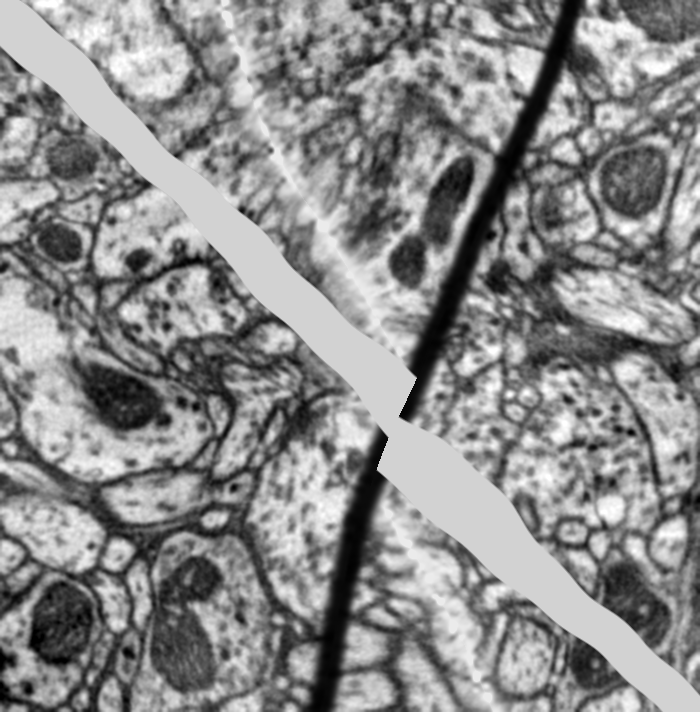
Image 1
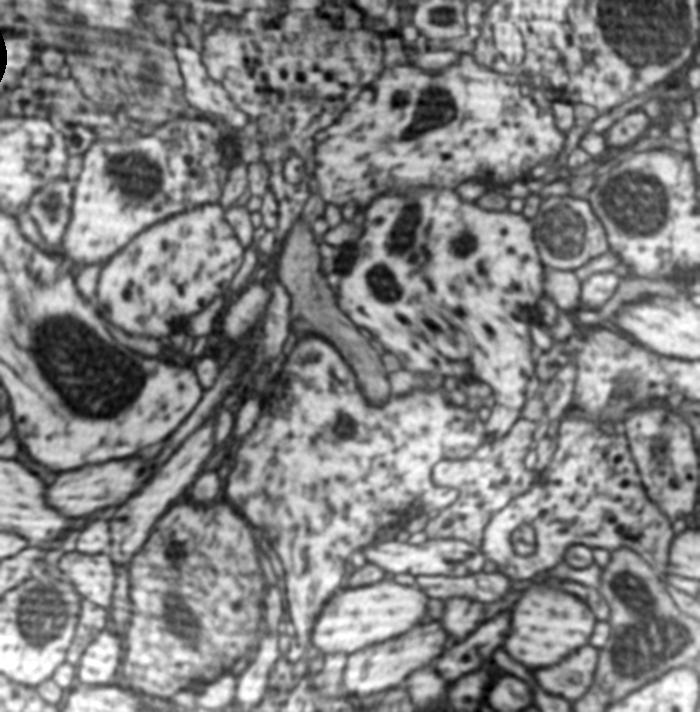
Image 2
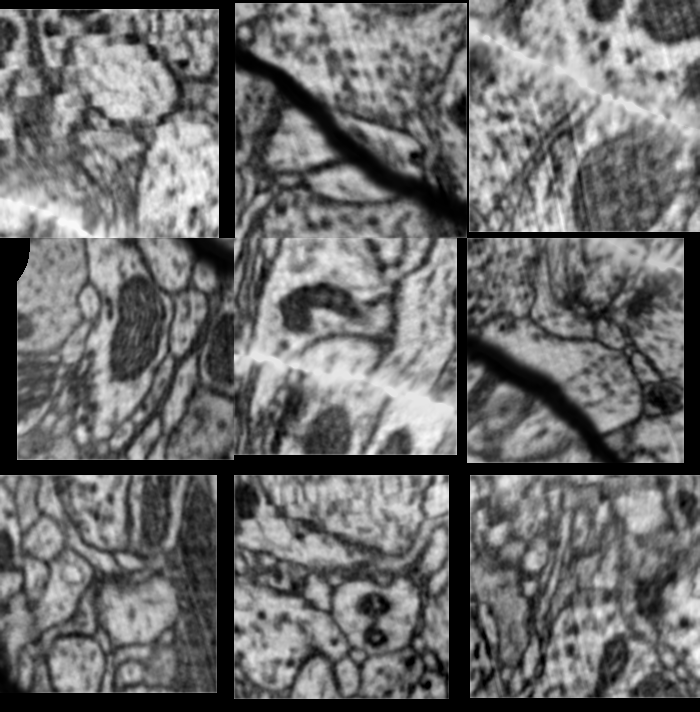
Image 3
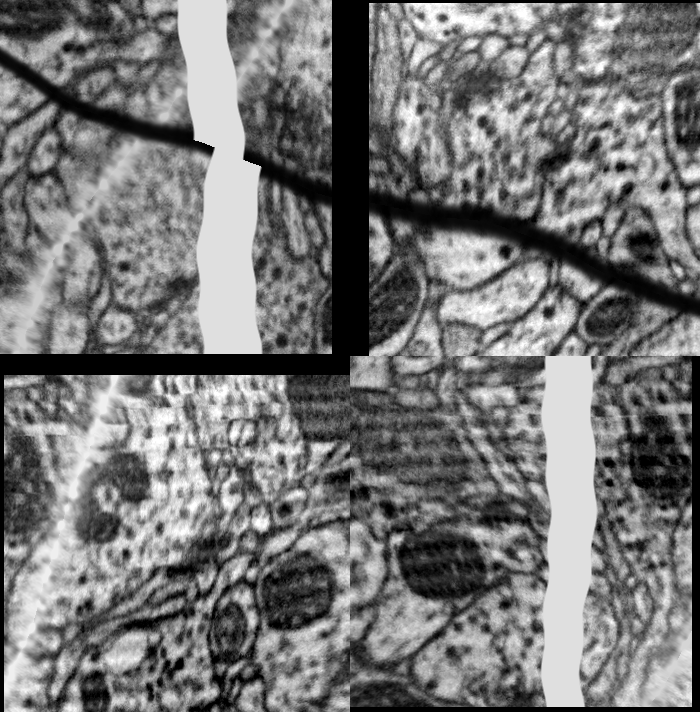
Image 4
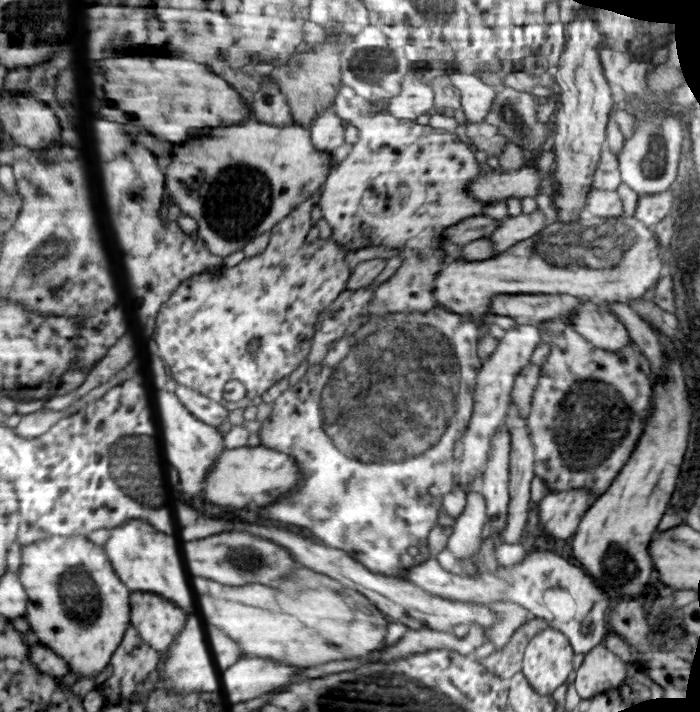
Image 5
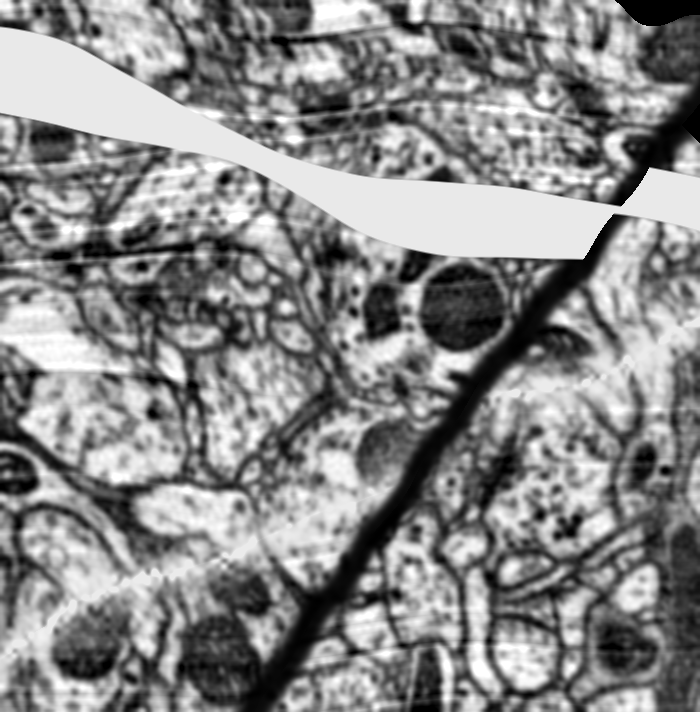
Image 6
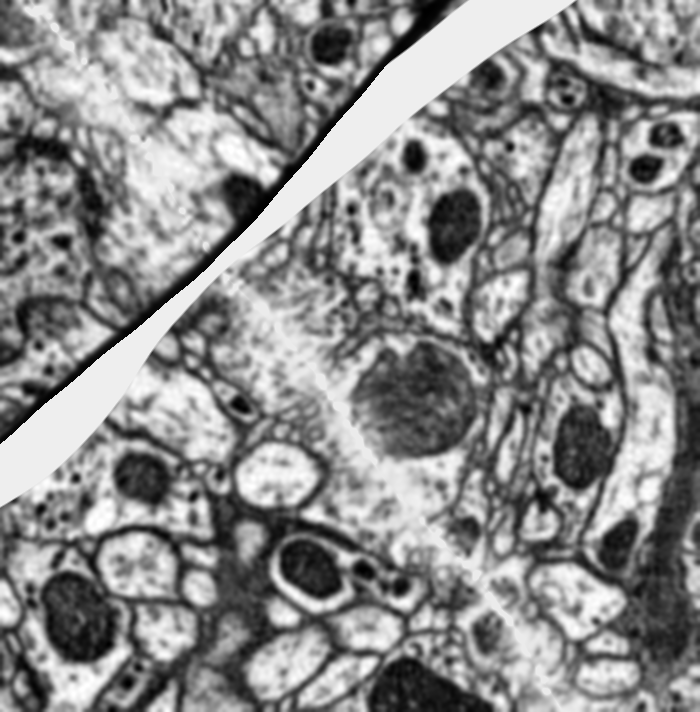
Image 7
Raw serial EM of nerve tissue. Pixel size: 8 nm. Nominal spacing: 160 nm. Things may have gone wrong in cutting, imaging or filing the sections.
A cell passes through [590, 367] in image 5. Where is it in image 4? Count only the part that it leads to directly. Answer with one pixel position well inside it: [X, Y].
[617, 152]

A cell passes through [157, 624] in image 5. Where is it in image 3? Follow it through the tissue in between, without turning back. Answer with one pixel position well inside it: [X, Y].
[189, 315]

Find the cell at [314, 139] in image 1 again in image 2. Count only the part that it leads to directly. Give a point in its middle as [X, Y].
[292, 82]

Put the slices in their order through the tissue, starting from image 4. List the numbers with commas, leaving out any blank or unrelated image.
4, 2, 1, 6, 3, 7, 5

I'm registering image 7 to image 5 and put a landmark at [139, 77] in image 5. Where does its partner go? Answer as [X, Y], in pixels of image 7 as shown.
[142, 57]

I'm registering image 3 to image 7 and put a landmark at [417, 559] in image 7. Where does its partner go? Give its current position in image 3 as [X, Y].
[394, 123]

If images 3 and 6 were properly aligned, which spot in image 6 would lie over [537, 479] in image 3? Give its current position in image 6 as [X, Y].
[325, 32]

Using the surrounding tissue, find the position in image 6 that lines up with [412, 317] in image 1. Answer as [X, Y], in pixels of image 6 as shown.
[379, 393]

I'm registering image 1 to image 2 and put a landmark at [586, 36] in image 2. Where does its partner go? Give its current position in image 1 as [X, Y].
[598, 7]

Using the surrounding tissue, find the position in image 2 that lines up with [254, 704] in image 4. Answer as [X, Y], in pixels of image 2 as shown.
[595, 309]

